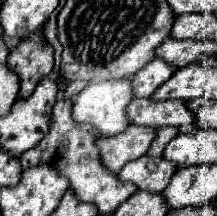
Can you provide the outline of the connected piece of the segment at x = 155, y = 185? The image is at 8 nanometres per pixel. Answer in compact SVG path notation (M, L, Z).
M141 156L137 160L131 160L123 170L119 172L119 178L125 182L133 182L141 190L149 192L163 192L175 174L177 166L163 156L151 158L151 156Z

